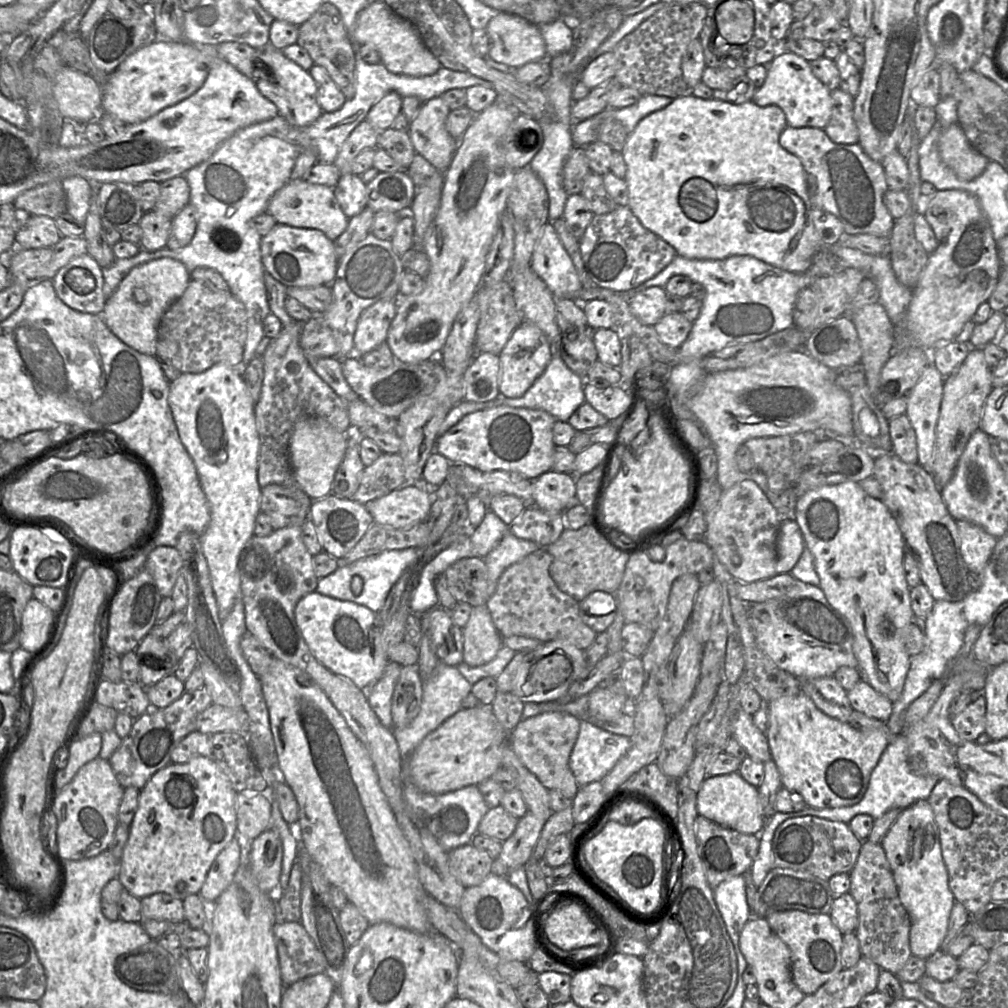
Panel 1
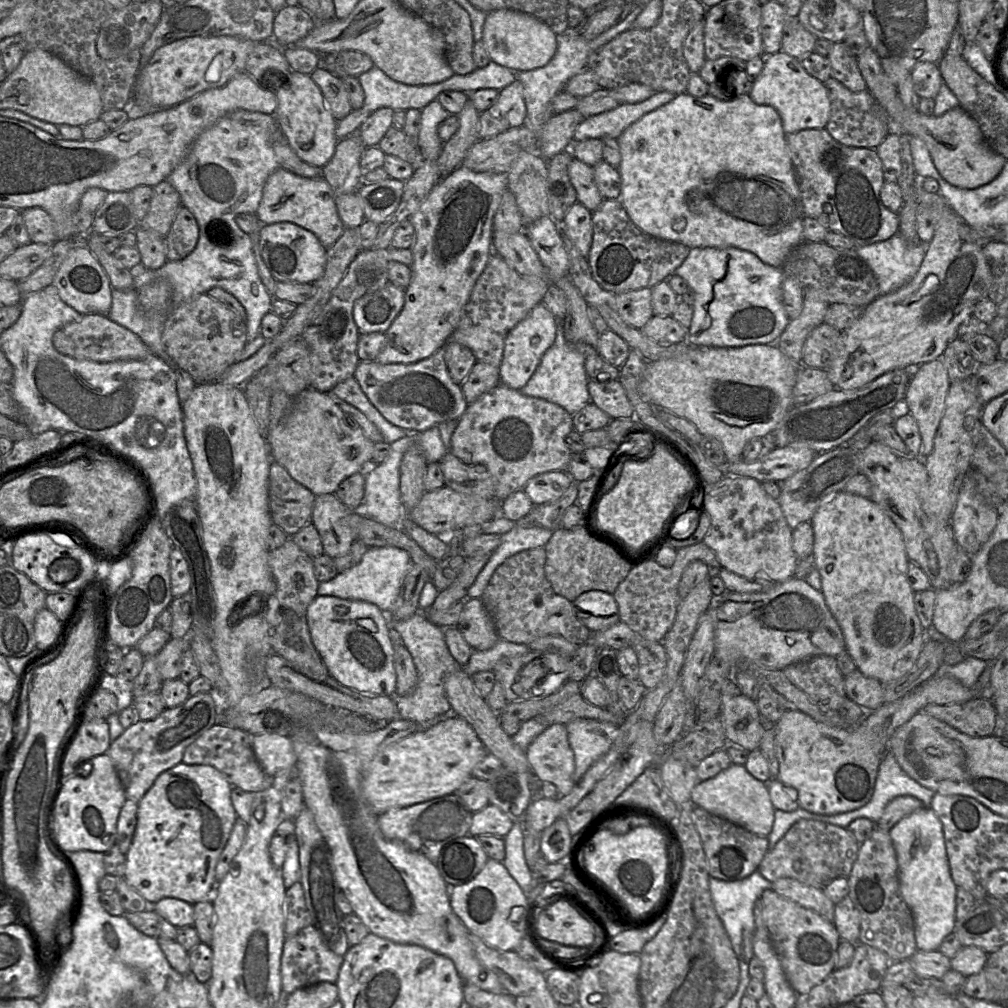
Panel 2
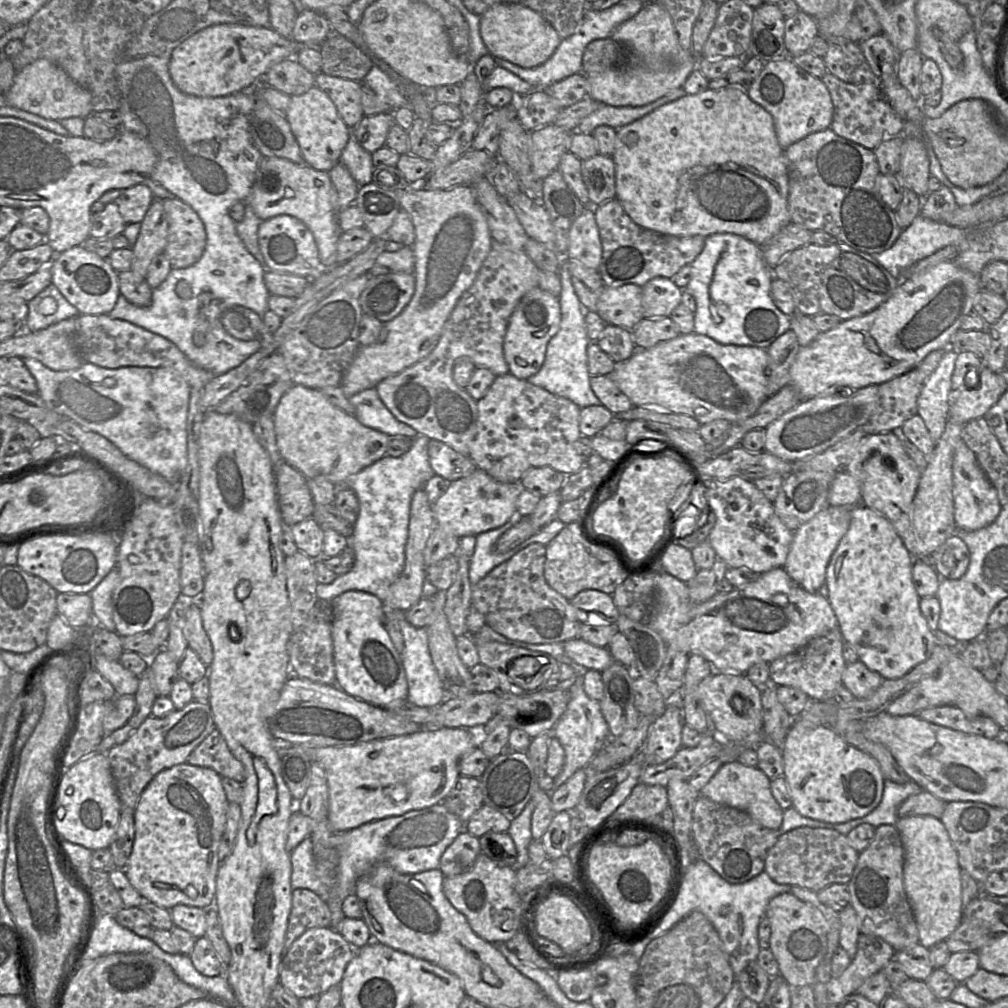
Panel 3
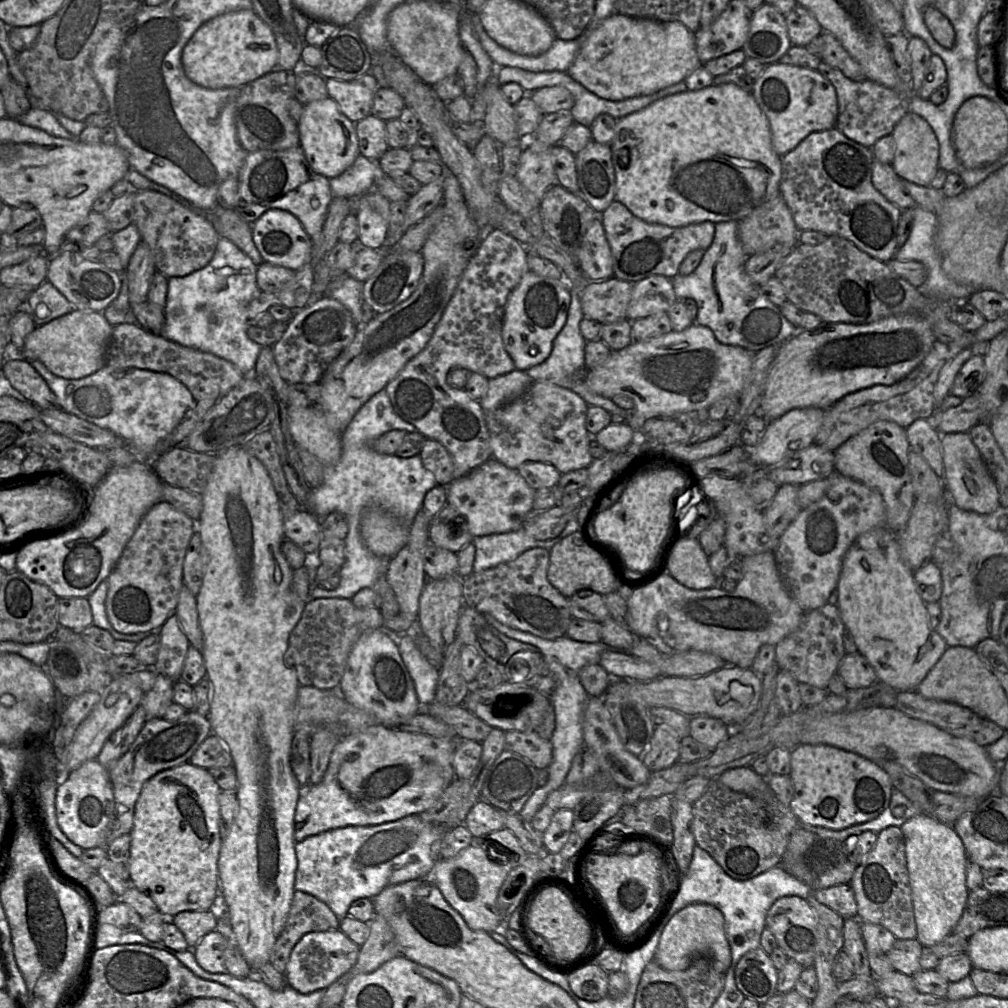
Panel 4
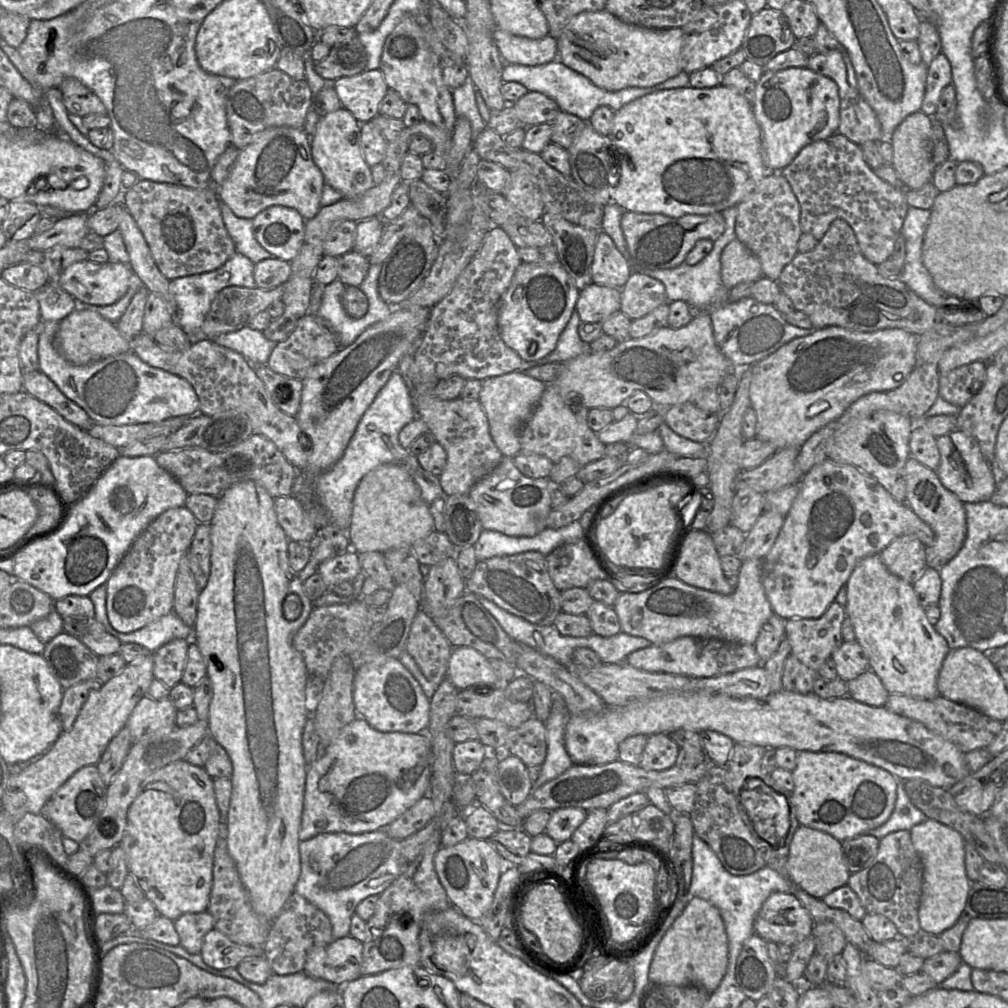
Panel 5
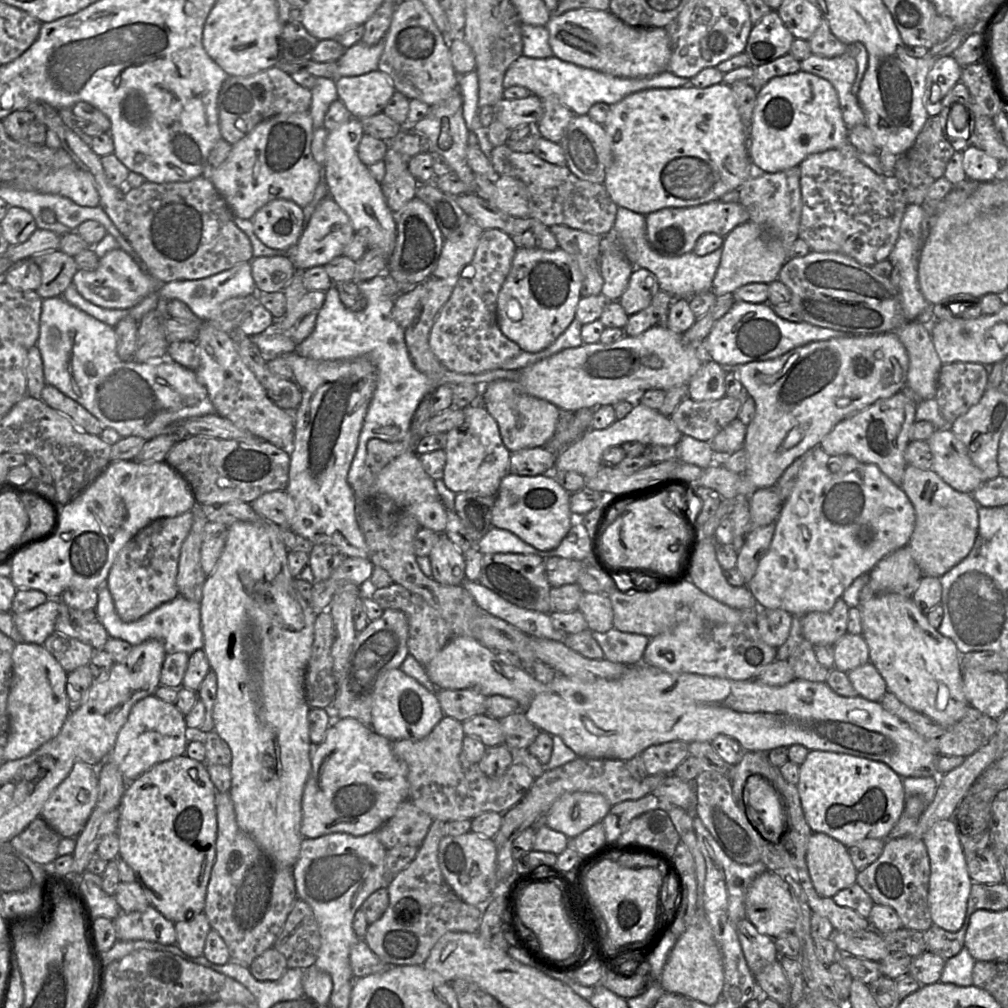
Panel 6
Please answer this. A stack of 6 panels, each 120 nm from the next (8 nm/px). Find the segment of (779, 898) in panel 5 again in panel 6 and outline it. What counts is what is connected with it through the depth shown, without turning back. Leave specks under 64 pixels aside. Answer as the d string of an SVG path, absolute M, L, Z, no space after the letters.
M765 871L757 876L747 887L745 894L746 917L756 927L759 933L772 939L781 934L793 932L797 913L787 884L772 871Z

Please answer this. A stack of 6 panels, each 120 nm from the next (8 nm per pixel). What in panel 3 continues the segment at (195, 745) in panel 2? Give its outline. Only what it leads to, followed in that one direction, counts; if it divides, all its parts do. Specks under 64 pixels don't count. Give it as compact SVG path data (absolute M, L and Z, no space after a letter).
M216 728L190 753L186 763L211 768L221 777L239 783L243 783L245 779L243 765L232 755Z

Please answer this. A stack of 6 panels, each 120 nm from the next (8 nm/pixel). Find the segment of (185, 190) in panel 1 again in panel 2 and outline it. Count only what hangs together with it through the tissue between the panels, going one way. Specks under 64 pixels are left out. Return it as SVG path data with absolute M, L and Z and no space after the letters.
M164 180L153 187L150 208L141 224L166 237L181 206L178 191Z

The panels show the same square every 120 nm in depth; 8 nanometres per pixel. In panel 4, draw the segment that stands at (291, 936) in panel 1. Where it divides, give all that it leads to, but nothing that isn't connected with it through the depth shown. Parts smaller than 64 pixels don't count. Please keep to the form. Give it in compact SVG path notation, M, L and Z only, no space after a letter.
M339 929L305 934L294 946L285 970L290 987L302 994L325 990L357 962L360 947Z

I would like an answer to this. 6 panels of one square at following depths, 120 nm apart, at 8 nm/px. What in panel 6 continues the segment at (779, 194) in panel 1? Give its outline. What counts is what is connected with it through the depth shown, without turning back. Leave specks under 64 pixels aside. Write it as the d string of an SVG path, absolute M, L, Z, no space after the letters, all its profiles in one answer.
M724 83L714 84L706 88L686 85L679 88L653 88L632 93L620 102L610 105L610 112L603 127L610 141L612 152L611 164L606 168L603 185L612 201L618 206L644 216L662 208L684 208L716 201L728 191L739 189L753 175L753 163L749 157L749 135L742 123L735 104L731 87Z

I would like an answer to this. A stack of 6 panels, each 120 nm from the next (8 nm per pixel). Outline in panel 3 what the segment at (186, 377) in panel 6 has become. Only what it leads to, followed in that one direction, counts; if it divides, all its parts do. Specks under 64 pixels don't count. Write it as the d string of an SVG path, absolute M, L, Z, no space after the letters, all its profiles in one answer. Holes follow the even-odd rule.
M53 283L27 302L27 305L28 315L23 329L28 332L35 332L80 315L79 310L66 300ZM22 358L22 360L30 371L30 373L32 374L32 376L35 378L38 388L37 394L44 401L48 409L54 411L59 415L70 418L83 429L91 431L106 438L107 440L112 442L125 456L137 462L141 466L149 469L150 471L159 474L160 476L165 478L170 484L175 486L178 484L188 462L186 421L191 388L184 380L184 378L180 376L177 372L175 372L173 369L167 369L164 367L130 366L121 367L117 369L108 369L88 362L82 363L79 368L74 370L55 371L46 367L34 358Z

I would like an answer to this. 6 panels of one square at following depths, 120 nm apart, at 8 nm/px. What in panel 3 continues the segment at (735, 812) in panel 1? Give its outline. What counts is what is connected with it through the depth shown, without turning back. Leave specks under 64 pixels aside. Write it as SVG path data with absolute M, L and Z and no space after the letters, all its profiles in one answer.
M738 761L723 764L710 781L701 789L699 795L713 802L723 804L747 813L765 828L779 830L783 810L774 799L770 779L757 767L749 767Z

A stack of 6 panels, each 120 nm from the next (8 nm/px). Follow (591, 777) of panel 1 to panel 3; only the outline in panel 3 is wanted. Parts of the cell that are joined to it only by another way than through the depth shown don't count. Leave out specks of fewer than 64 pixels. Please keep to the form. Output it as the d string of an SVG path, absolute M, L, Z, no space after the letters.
M511 640L511 643L526 647L526 649L533 648L533 651L548 653L559 663L572 665L578 671L578 677L574 685L569 689L570 700L567 709L552 730L552 735L559 740L565 751L564 767L561 773L554 778L554 787L552 791L555 791L578 770L585 768L595 754L608 743L611 738L610 729L602 713L600 702L591 699L585 692L584 675L588 669L578 665L566 656L563 643L531 644L518 640Z

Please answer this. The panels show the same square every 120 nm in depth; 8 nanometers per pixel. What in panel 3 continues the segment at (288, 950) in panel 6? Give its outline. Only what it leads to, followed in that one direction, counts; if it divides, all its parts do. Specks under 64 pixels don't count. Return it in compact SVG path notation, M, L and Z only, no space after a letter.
M309 889L292 890L292 906L283 955L305 931L312 928L330 928L330 925L330 909L319 895Z

